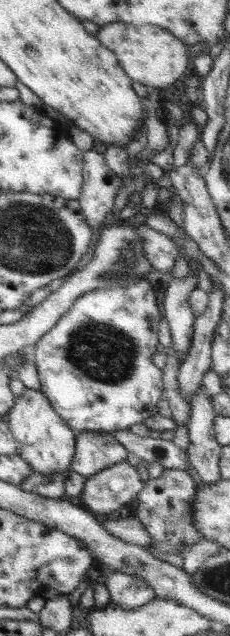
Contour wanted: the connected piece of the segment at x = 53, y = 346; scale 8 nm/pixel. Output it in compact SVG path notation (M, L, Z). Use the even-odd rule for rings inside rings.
M146 279L137 280L126 288L97 288L88 291L63 316L56 327L36 345L34 362L38 366L42 391L51 400L56 412L78 431L126 430L134 424L158 414L164 392L163 370L154 366L152 356L158 353L158 332L162 310L154 286Z

